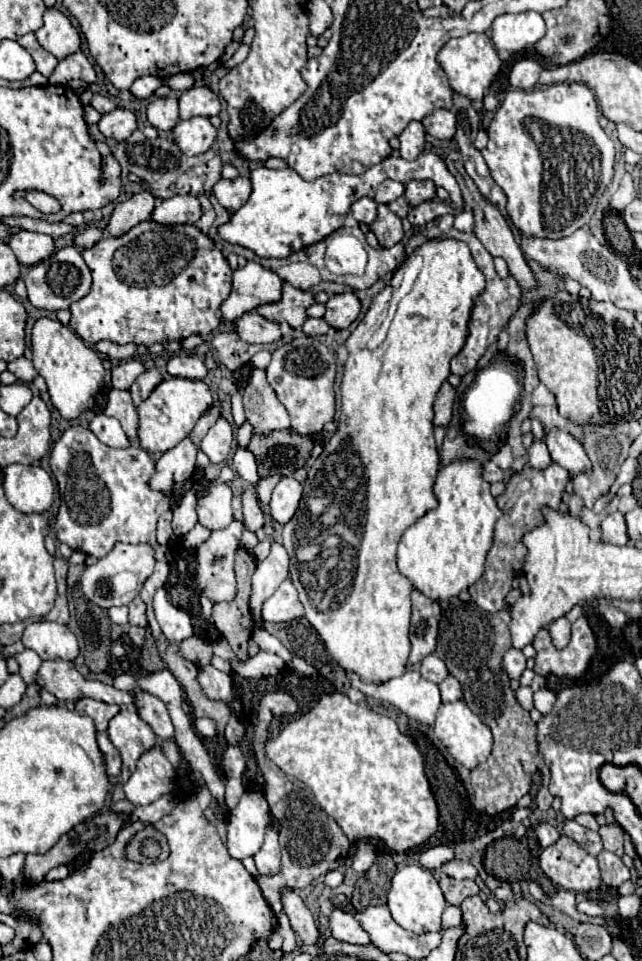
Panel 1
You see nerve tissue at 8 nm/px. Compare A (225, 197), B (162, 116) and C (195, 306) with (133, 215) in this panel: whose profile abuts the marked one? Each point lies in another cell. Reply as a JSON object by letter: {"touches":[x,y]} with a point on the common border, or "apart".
{"A":"apart","B":"apart","C":{"touches":[128,230]}}

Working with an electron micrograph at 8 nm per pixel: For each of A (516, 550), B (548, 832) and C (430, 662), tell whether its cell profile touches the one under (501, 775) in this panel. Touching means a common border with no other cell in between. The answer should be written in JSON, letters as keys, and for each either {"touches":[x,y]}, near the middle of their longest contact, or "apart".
{"A":{"touches":[487,610]},"B":"apart","C":{"touches":[443,661]}}

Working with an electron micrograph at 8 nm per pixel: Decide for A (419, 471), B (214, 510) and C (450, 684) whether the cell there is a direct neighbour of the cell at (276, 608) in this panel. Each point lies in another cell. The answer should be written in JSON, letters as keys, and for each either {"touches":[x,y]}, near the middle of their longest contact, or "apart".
{"A":{"touches":[297,596]},"B":"apart","C":"apart"}

